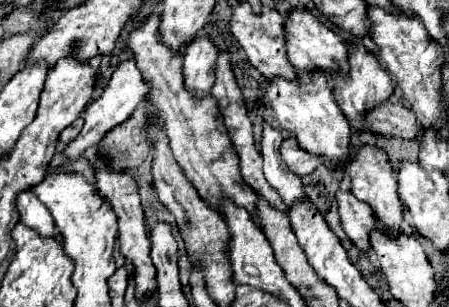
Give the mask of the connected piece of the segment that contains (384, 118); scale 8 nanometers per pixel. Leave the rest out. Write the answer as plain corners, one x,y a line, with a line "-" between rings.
386,102
382,108
368,112
366,120
374,132
380,132
386,136
416,140
422,132
422,126
416,120
414,112
400,102
396,102
396,104

